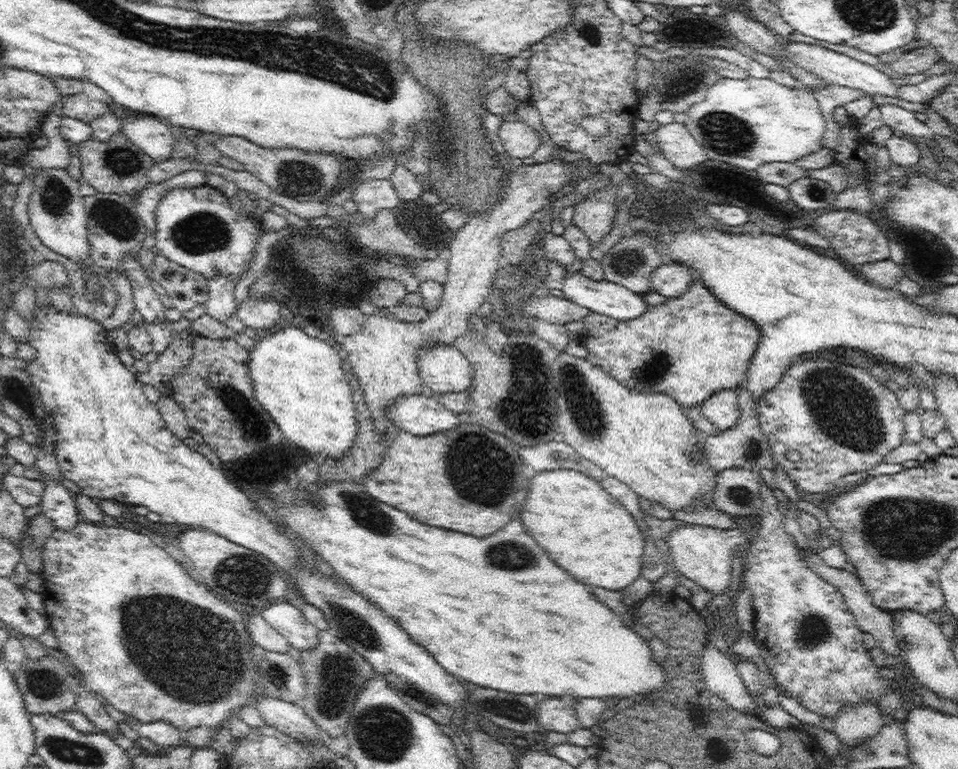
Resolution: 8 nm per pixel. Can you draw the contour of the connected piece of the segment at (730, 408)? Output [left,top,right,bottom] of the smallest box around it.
[701,390,741,431]

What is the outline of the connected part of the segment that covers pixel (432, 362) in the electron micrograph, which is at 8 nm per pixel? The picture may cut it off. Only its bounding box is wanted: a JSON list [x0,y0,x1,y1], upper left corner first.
[419,345,472,397]

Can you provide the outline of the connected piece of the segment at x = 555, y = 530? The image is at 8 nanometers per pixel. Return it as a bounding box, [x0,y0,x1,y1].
[522,469,646,591]

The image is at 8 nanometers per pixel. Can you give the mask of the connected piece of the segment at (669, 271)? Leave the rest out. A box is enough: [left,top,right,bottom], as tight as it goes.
[650,262,700,298]

